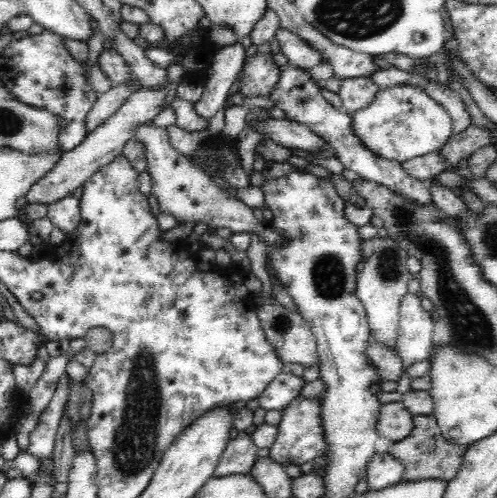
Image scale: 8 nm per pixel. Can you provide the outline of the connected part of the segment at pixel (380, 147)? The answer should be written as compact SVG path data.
M410 82L379 89L364 108L356 108L349 112L348 117L360 145L368 148L372 155L400 164L438 151L453 135L450 113L430 98L423 88Z

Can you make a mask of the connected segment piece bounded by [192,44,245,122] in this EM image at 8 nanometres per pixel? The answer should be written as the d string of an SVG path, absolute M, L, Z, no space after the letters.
M234 44L219 48L213 56L203 82L202 96L192 104L196 114L207 122L216 116L216 112L223 108L224 102L230 96L229 88L242 68L244 52L242 44Z

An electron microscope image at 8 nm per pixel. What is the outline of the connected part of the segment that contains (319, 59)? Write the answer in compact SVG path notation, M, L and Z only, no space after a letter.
M277 29L276 39L280 43L280 52L287 58L288 64L308 70L318 64L326 62L325 58L300 36L286 29Z

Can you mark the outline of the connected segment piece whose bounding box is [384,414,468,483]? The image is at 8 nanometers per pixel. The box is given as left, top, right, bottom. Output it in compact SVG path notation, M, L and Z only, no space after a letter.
M432 415L413 416L413 423L413 429L406 438L384 445L385 451L404 465L405 471L401 482L418 482L428 479L446 482L452 480L462 464L464 452L468 446L447 443L440 435L440 429Z

